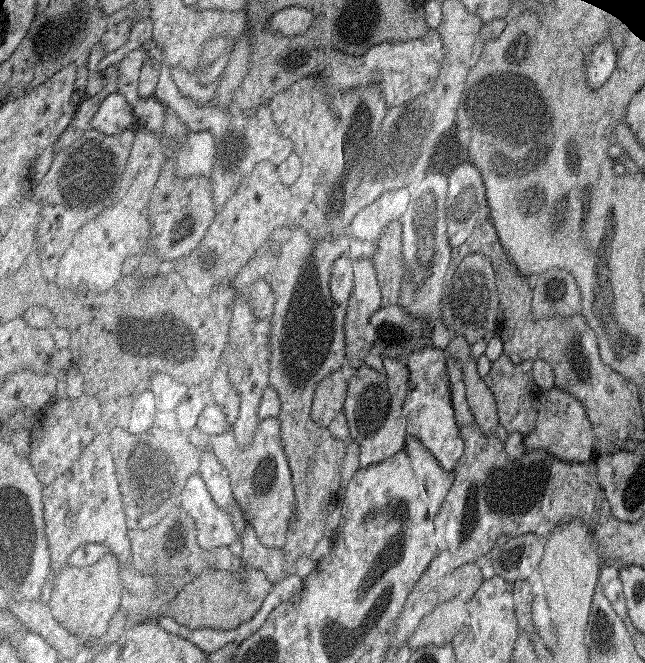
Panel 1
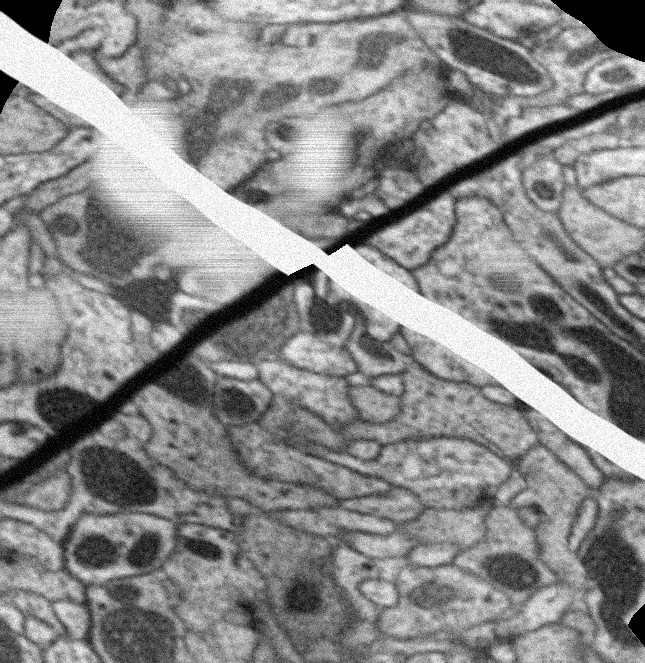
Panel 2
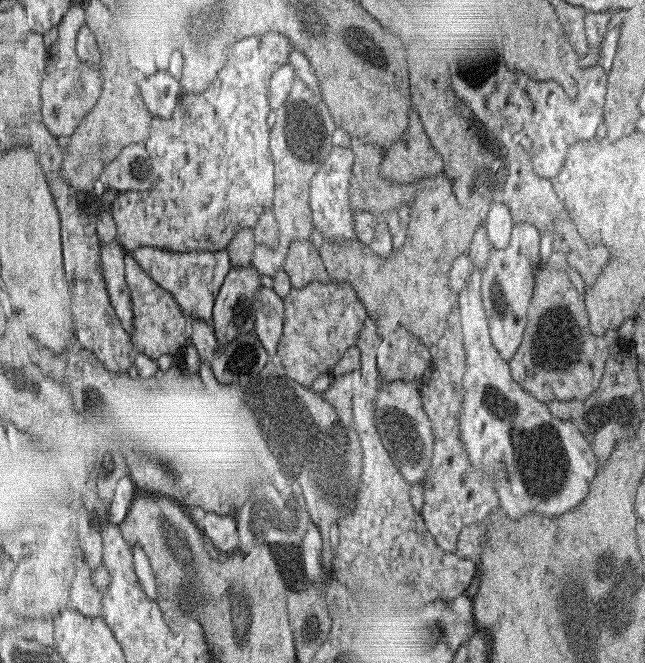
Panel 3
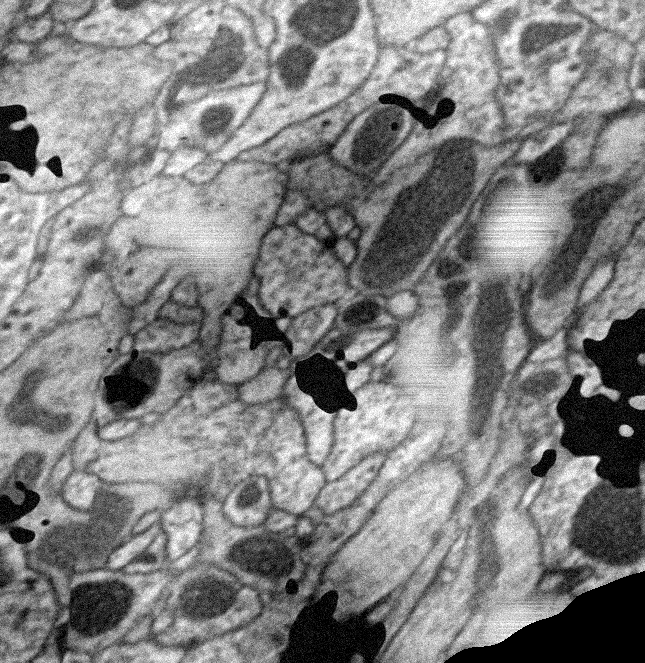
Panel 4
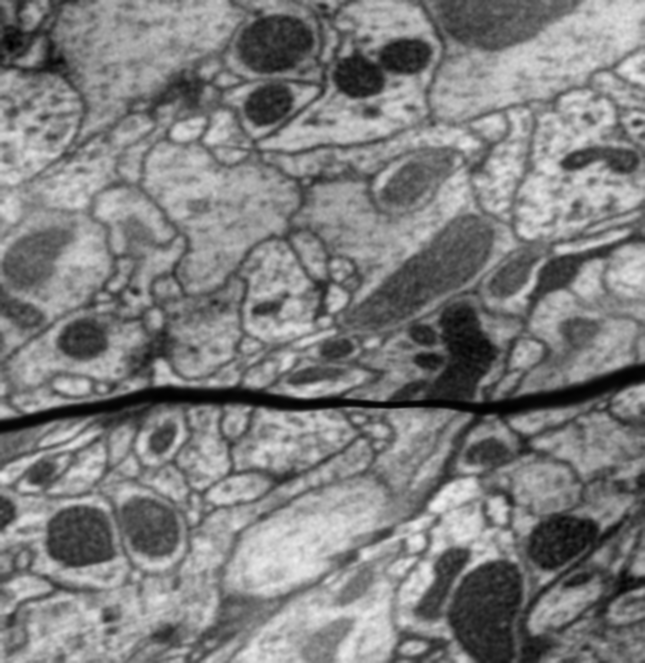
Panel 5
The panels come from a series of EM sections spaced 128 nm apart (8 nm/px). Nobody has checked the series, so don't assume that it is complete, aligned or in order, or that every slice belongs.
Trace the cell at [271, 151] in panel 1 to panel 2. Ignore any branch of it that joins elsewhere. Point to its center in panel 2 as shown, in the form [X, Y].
[107, 475]

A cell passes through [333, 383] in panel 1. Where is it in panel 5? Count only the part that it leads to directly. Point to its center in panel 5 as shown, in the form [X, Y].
[201, 336]

